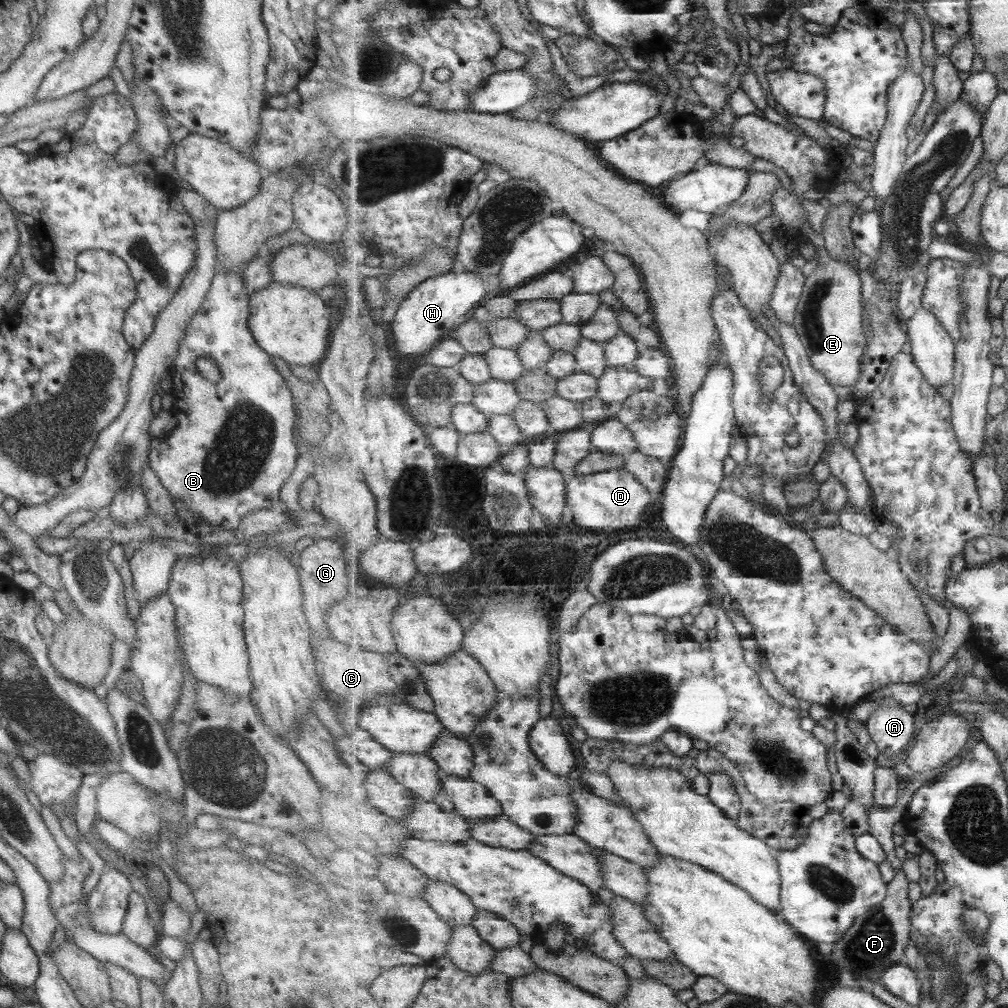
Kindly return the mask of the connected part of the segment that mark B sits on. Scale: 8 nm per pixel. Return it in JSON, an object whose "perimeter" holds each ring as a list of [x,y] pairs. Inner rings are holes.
{"perimeter":[[[216,264],[215,275],[213,276],[208,295],[204,297],[200,309],[190,319],[188,331],[186,331],[186,335],[184,335],[184,339],[182,339],[182,343],[178,347],[178,356],[173,361],[174,367],[169,370],[174,386],[170,392],[175,396],[174,406],[170,411],[176,417],[176,428],[166,438],[152,437],[150,444],[151,451],[149,452],[149,467],[155,472],[155,476],[163,484],[163,487],[170,493],[171,498],[177,498],[178,501],[183,502],[183,505],[190,512],[197,514],[199,518],[203,518],[203,521],[207,522],[210,526],[219,526],[226,530],[238,528],[248,513],[264,508],[271,508],[273,504],[279,502],[280,489],[284,482],[290,478],[300,454],[294,440],[295,417],[297,416],[294,395],[286,385],[282,374],[278,372],[273,358],[256,345],[252,331],[250,331],[250,295],[248,295],[243,285],[243,278],[241,278],[243,268],[244,265],[241,268],[235,268],[235,270],[225,270],[221,264]],[[201,357],[212,358],[216,362],[221,372],[221,378],[218,382],[212,383],[206,377],[200,375],[196,362]]]}

